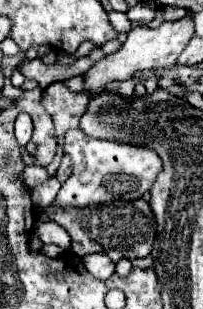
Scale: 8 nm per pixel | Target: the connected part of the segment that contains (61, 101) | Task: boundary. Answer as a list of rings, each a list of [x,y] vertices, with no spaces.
[[[49,85],[43,91],[43,107],[49,111],[57,131],[58,147],[53,161],[46,167],[49,176],[55,176],[63,158],[63,137],[69,129],[79,127],[81,115],[87,111],[91,93],[73,93],[65,85]]]

